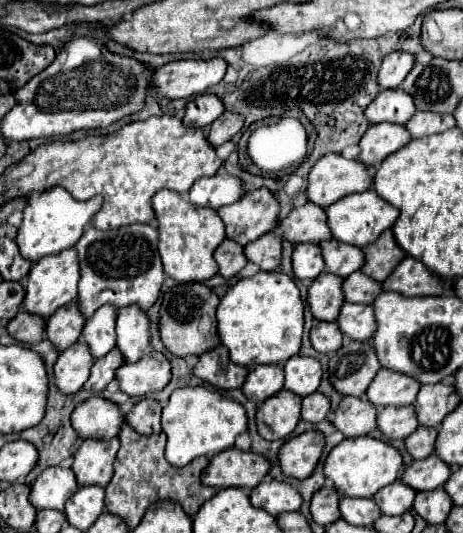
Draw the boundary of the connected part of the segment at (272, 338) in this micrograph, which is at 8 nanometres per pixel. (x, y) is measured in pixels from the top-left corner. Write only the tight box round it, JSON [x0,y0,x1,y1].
[217,272,305,366]

